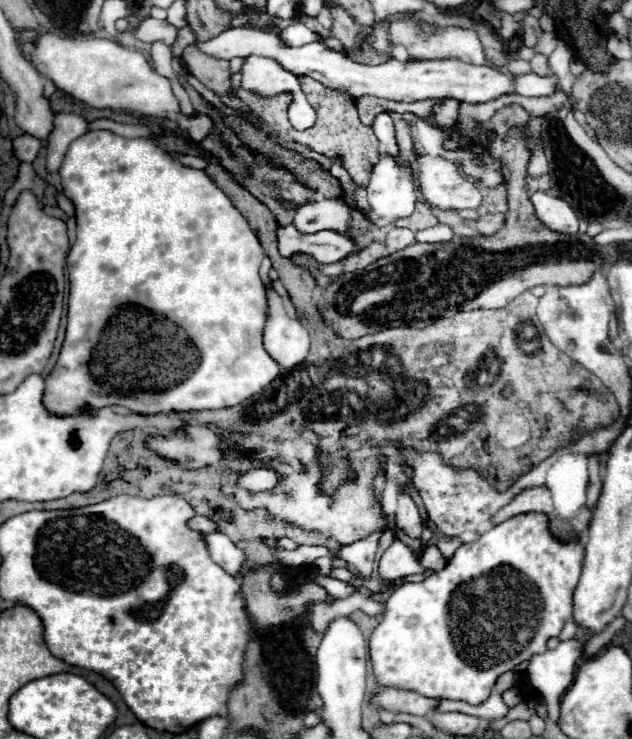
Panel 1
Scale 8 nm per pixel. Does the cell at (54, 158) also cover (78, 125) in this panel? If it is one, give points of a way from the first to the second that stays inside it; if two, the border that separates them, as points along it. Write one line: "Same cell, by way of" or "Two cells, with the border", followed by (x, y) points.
Same cell, by way of (63, 139)

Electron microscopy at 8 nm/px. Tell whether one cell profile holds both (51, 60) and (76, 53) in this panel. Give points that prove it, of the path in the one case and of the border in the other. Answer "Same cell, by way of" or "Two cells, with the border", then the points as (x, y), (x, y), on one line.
Same cell, by way of (63, 55)

